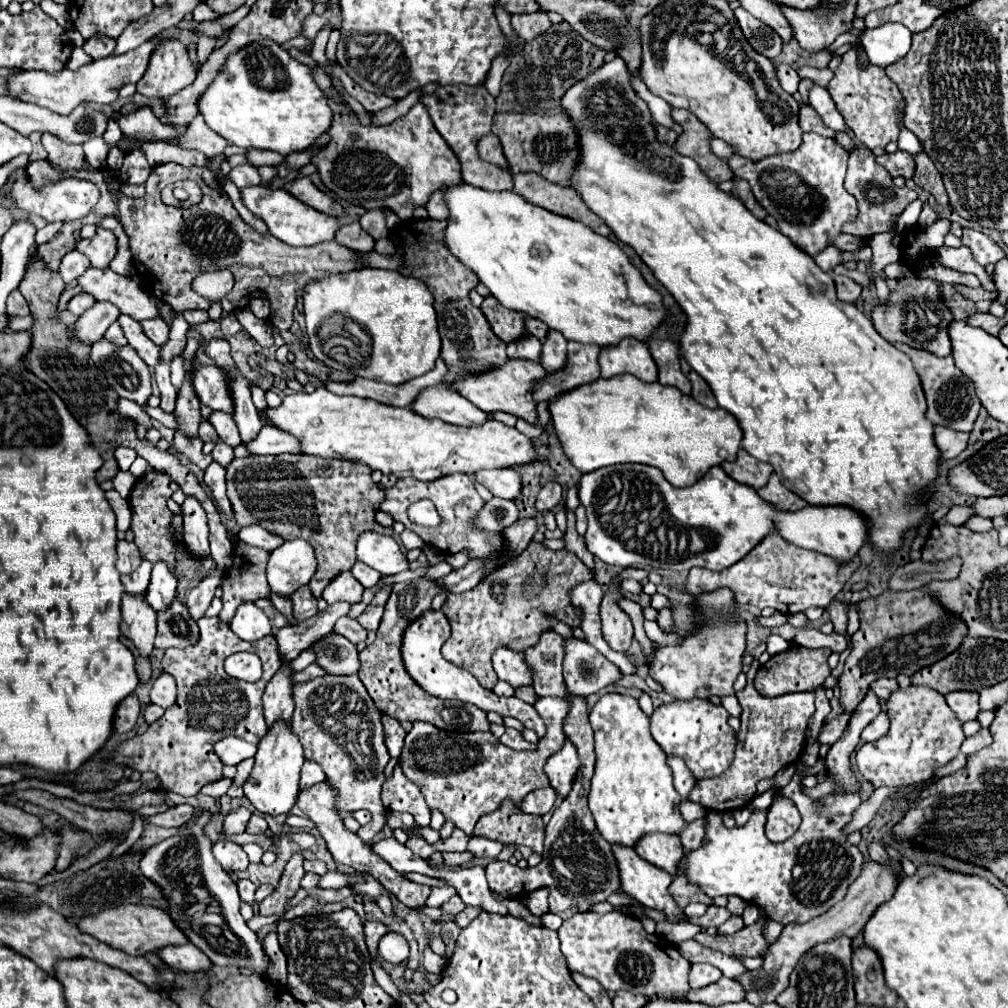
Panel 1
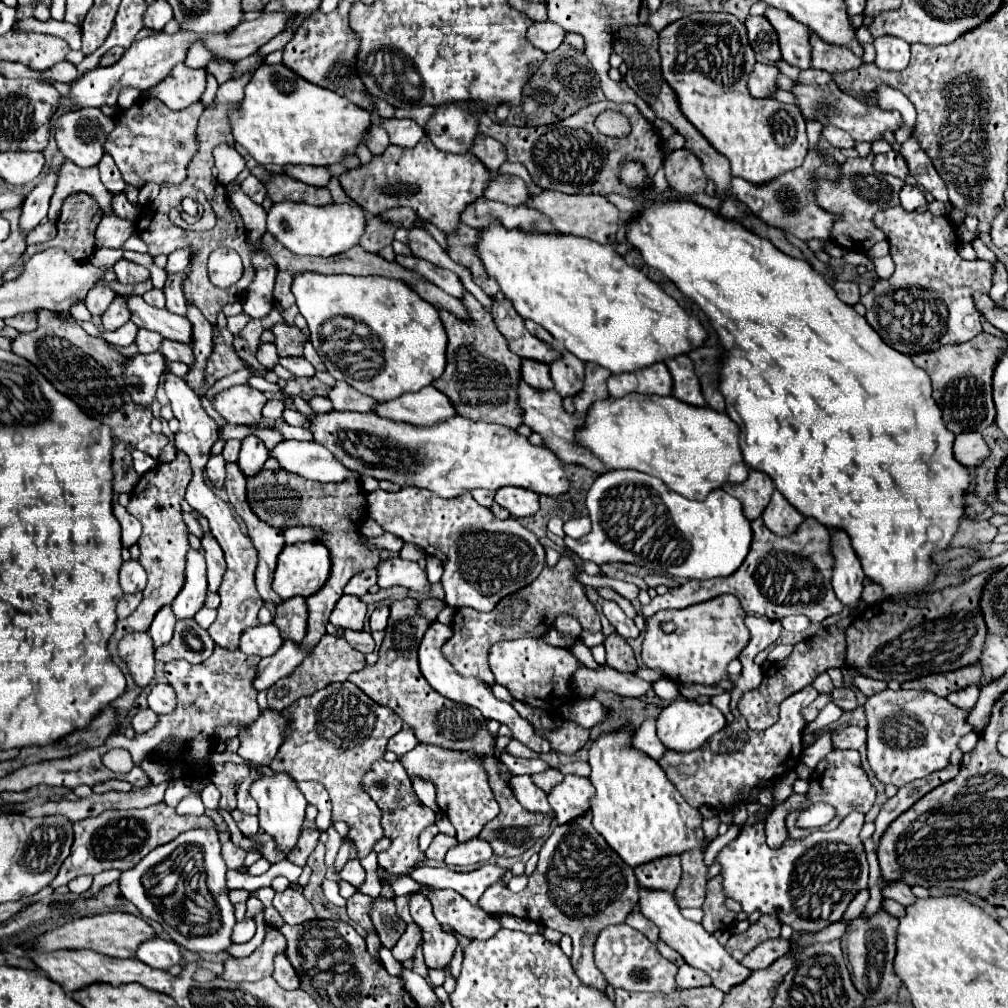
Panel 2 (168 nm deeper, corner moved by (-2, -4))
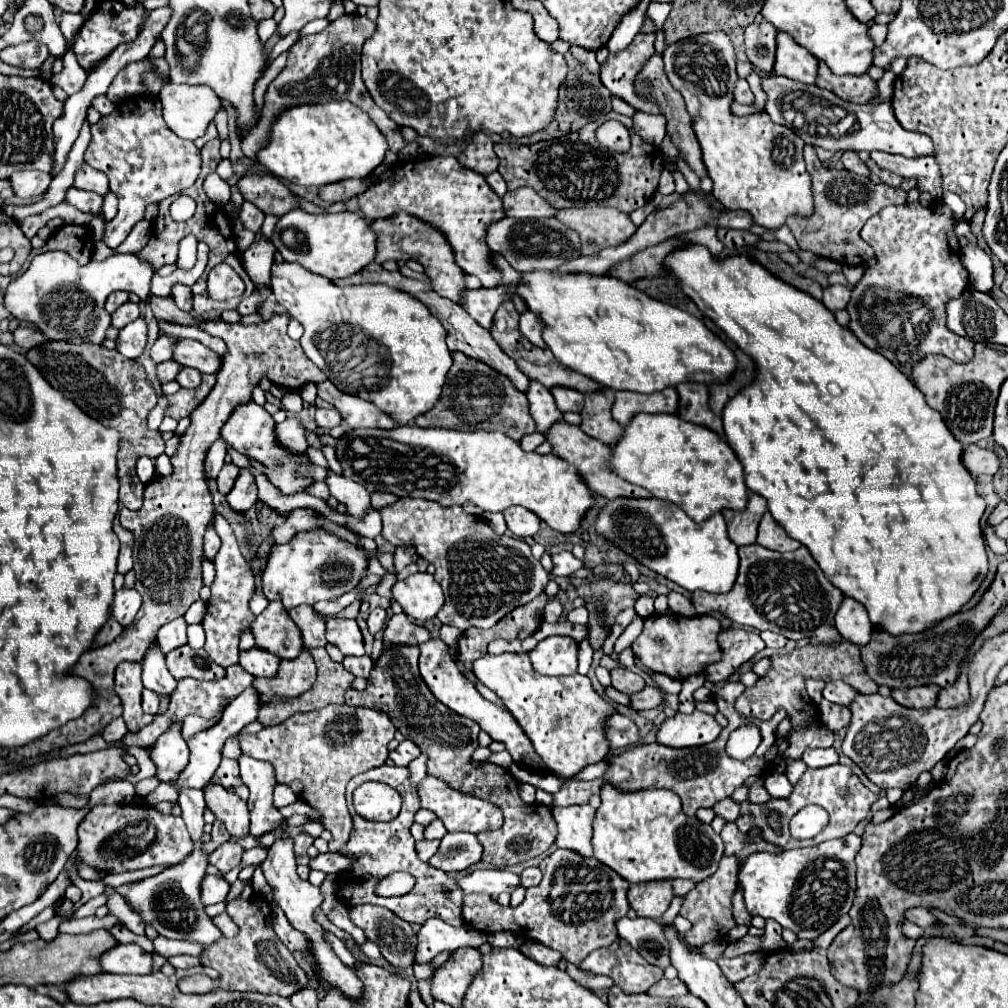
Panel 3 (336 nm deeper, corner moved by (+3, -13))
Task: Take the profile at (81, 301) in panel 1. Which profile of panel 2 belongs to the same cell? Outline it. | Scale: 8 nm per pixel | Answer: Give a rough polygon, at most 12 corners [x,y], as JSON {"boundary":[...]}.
{"boundary":[[95,286],[85,296],[93,316],[101,316],[117,294]]}

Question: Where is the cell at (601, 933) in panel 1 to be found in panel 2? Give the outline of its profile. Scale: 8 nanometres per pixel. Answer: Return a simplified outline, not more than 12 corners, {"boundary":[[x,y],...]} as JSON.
{"boundary":[[627,924],[603,928],[595,964],[613,988],[675,992],[677,966]]}

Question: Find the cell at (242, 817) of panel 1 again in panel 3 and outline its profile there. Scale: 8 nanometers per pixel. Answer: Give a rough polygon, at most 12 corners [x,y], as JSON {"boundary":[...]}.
{"boundary":[[238,761],[250,789],[250,835],[276,831],[284,817],[272,803],[274,767]]}

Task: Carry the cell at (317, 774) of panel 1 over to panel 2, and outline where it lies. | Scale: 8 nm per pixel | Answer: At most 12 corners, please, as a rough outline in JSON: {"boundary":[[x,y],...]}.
{"boundary":[[299,782],[299,790],[319,810],[321,830],[331,826],[329,794],[319,782]]}

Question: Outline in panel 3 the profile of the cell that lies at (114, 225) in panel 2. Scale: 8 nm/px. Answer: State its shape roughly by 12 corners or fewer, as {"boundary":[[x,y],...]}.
{"boundary":[[136,95],[90,127],[86,163],[110,179],[116,249],[152,203],[200,175],[200,149]]}

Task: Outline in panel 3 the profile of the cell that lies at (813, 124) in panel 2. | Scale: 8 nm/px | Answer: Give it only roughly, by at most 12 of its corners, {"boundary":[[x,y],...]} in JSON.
{"boundary":[[804,147],[814,215],[790,217],[800,249],[864,265],[864,223],[904,205],[900,187],[828,169]]}

